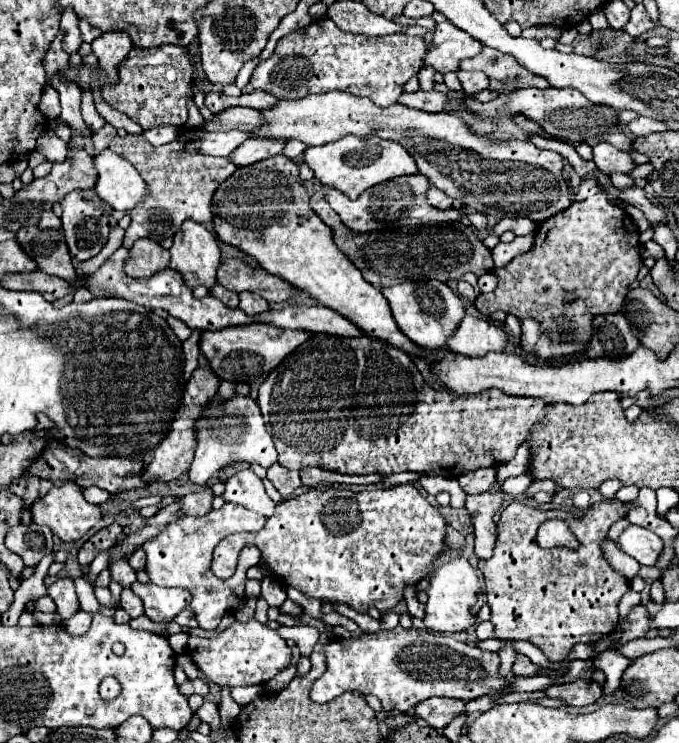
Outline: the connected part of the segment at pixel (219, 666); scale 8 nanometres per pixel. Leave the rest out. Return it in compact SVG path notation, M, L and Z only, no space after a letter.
M250 619L248 623L234 621L232 627L218 633L212 639L190 637L188 653L198 669L206 675L210 683L220 687L236 687L236 685L264 685L274 679L280 671L290 667L292 651L286 641L270 627Z

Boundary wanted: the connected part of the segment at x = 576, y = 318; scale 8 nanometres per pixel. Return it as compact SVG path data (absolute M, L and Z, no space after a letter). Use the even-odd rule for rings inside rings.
M596 193L586 201L574 201L564 213L550 217L536 229L536 241L530 251L514 257L508 267L494 269L498 275L498 287L492 293L482 293L476 297L474 305L482 315L492 315L494 311L506 311L520 319L522 325L522 349L528 355L548 359L560 355L582 353L592 337L592 319L604 313L620 311L628 285L636 279L640 271L640 231L632 217L608 201L606 193ZM574 291L578 297L572 303L564 301L564 293Z

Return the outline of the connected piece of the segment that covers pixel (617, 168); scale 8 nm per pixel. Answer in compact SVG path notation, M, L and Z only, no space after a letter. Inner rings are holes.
M598 143L594 147L594 163L596 167L604 173L604 175L612 175L612 173L622 173L628 175L636 163L632 161L630 153L618 151L616 147L612 147L610 143Z

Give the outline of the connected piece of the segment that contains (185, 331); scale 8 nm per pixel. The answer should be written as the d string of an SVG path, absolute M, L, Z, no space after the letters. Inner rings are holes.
M166 319L168 321L168 325L170 325L170 329L176 333L176 337L180 337L180 341L186 341L188 337L190 337L190 329L182 323L182 321L178 319Z

